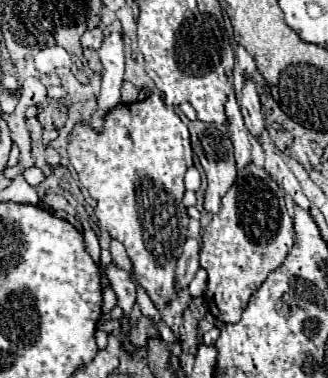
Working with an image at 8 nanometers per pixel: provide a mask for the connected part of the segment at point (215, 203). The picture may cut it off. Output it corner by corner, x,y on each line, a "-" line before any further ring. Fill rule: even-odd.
209,125
201,135
199,141
205,151
207,159
207,191
205,191
205,211
217,213
221,207
221,197
229,191
237,177
237,165
233,159
233,145
231,139
221,133
215,125

